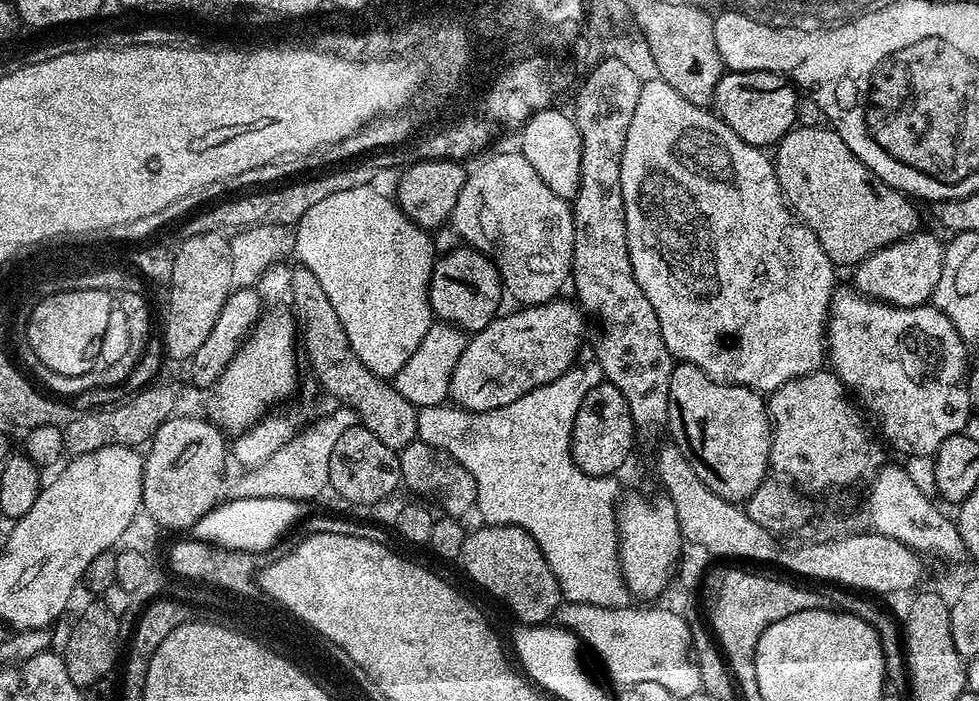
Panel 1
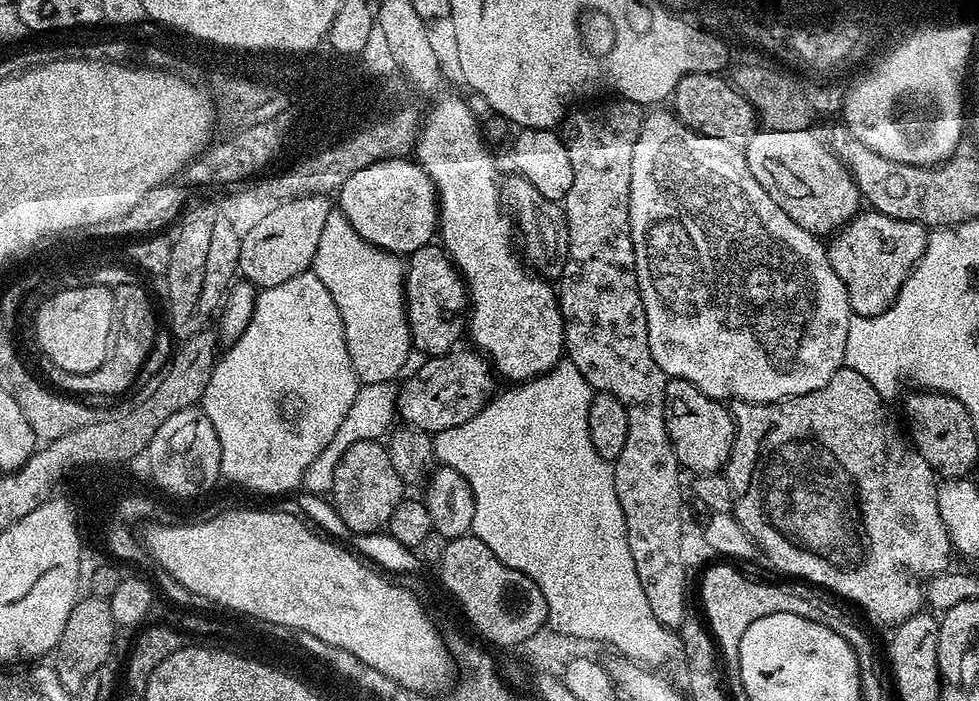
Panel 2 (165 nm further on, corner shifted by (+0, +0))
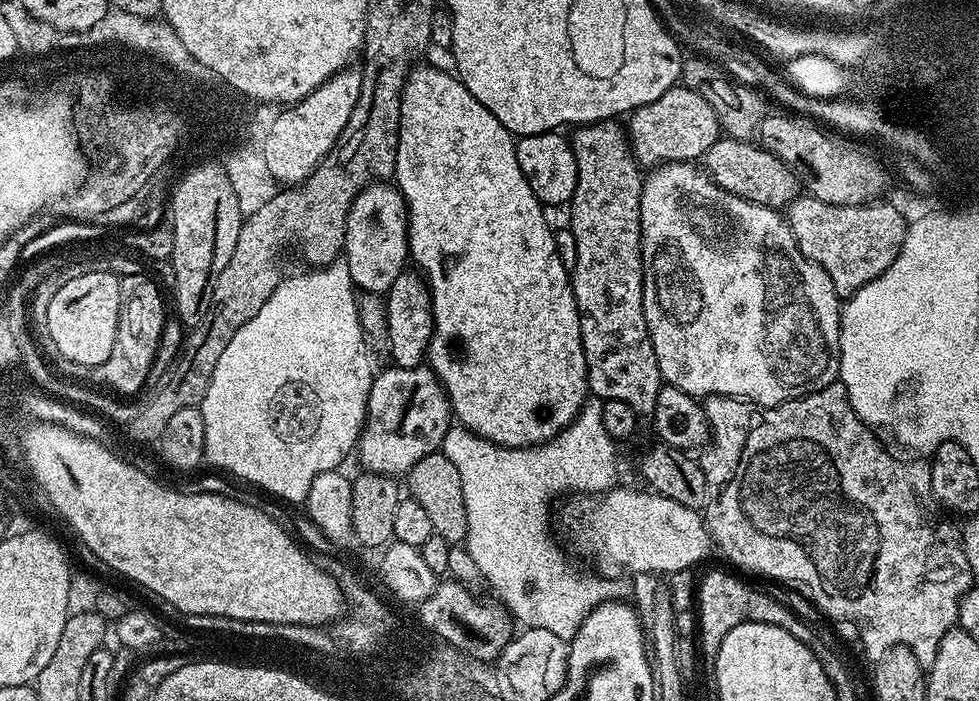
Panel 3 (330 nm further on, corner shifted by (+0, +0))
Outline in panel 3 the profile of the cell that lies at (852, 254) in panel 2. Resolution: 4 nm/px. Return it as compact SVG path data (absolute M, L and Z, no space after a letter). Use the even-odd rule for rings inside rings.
M807 194L797 195L786 208L786 219L802 254L813 260L834 282L836 295L852 296L871 280L877 280L898 258L906 231L906 219L892 204L827 204Z

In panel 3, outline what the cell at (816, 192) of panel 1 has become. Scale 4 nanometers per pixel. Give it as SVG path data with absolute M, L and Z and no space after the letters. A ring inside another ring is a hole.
M731 138L716 140L714 146L706 150L702 158L702 167L715 184L722 186L730 194L741 196L744 200L767 208L783 209L798 195L796 173L786 167L777 156L767 152L765 148L746 140Z

